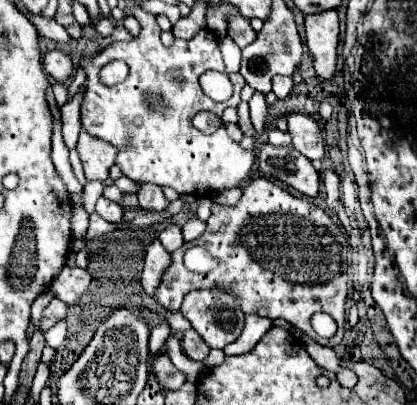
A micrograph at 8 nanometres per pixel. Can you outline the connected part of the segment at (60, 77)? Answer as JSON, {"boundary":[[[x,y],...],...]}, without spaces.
{"boundary":[[[49,51],[43,59],[43,67],[55,81],[67,81],[73,73],[73,61],[61,51]]]}

